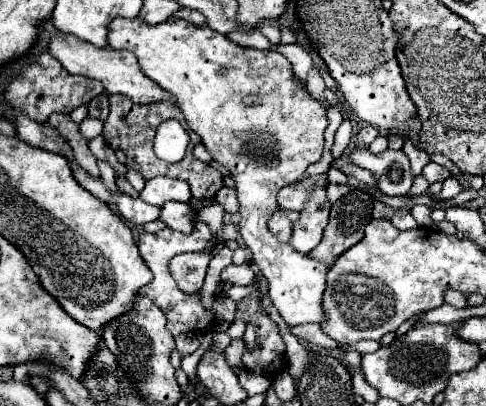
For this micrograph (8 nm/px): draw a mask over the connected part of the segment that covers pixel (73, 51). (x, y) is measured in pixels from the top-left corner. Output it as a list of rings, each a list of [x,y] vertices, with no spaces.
[[[53,32],[49,38],[49,46],[47,46],[49,54],[53,54],[53,58],[57,58],[61,62],[61,66],[69,72],[69,74],[77,74],[77,76],[87,76],[87,78],[95,78],[99,80],[105,90],[109,94],[123,94],[127,98],[131,98],[137,104],[149,104],[149,102],[171,102],[175,104],[173,96],[169,96],[165,90],[161,90],[157,84],[153,84],[139,68],[137,58],[129,52],[129,50],[109,50],[109,48],[97,48],[89,42],[83,42],[71,34],[61,34],[61,32]]]

